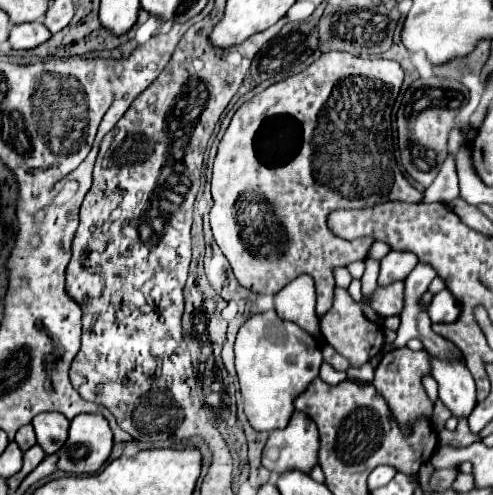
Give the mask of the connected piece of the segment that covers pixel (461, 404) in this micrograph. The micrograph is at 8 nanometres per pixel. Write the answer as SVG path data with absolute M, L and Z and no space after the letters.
M428 356L430 360L430 376L438 382L438 392L440 392L440 400L452 410L452 414L456 418L460 416L470 416L470 412L476 406L476 384L472 380L472 374L468 372L468 366L462 364L444 364L444 360L432 360L432 356Z

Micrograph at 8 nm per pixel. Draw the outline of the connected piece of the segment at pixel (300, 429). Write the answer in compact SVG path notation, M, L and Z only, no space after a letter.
M294 410L292 420L288 422L286 428L270 432L262 452L262 464L272 474L282 474L292 468L298 468L308 474L316 462L318 462L316 424L312 418L304 416L304 412Z

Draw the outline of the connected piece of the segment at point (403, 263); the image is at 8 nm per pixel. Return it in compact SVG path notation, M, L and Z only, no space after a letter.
M388 252L382 260L380 260L380 274L378 274L378 284L380 286L388 286L392 282L404 280L414 266L418 264L418 258L410 252Z

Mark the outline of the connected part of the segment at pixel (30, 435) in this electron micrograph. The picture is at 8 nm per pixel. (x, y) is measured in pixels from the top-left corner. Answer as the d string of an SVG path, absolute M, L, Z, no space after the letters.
M28 424L28 426L20 428L20 430L16 432L16 438L14 438L14 440L18 442L18 446L20 446L22 450L26 450L26 448L34 446L34 444L36 444L36 434L34 434L32 424Z

